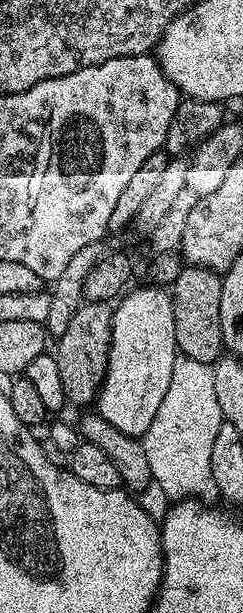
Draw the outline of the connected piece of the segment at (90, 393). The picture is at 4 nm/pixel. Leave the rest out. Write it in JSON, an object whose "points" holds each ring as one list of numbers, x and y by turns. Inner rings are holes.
{"points":[[104,301,83,303,78,308,64,334,57,337,56,355,60,366,60,379,67,401,73,404,95,403,98,389,106,377,106,363,110,353,110,323,114,317,115,305]]}

